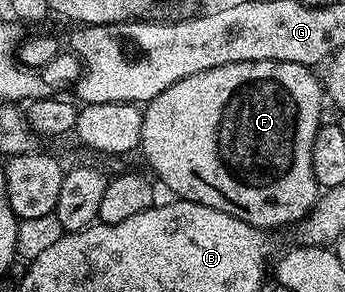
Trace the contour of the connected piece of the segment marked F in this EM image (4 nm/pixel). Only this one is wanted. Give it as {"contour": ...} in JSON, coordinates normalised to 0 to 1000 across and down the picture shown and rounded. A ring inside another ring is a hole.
{"contour":[[[699,209],[661,216],[649,229],[614,229],[603,243],[580,243],[580,257],[545,257],[545,271],[522,271],[487,298],[487,312],[464,312],[452,339],[420,349],[412,373],[412,490],[406,524],[423,534],[435,562],[432,589],[449,610],[461,606],[507,678],[580,695],[591,709],[626,709],[626,723],[649,723],[684,750],[745,784],[786,791],[817,784],[826,771],[861,774],[893,733],[910,719],[910,699],[928,671],[922,603],[910,596],[910,483],[922,473],[922,445],[939,425],[933,404],[933,332],[939,346],[939,291],[930,274],[910,267],[907,233],[870,216],[832,209]]]}

